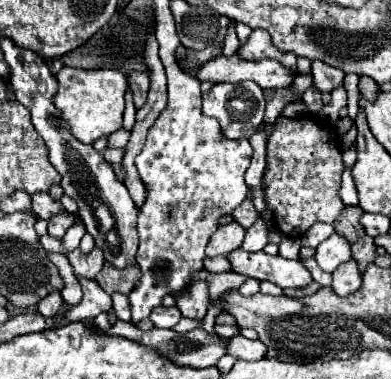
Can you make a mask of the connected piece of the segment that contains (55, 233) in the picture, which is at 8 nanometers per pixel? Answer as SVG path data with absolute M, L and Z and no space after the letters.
M62 213L62 215L56 215L48 221L48 235L50 237L56 237L56 239L62 239L66 235L66 231L72 227L74 219L68 215L68 213Z

